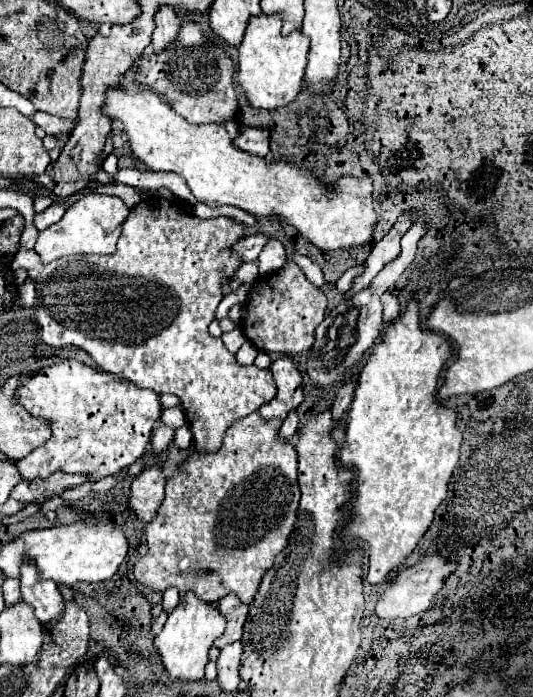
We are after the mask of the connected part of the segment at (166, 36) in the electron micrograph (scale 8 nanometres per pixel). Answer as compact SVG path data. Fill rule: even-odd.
M162 6L156 16L156 30L152 34L154 52L156 54L164 52L172 44L172 40L178 38L178 30L180 30L180 16L174 12L174 8Z

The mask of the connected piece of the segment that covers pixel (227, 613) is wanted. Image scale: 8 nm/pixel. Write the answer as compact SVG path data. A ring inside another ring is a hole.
M228 594L222 600L218 600L218 610L226 618L226 630L220 638L214 640L214 646L224 648L226 644L232 644L242 638L242 626L248 616L248 606L238 602L234 594Z

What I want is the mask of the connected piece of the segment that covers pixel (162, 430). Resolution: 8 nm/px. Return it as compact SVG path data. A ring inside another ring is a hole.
M158 424L154 428L154 432L152 432L152 448L154 448L154 454L160 456L168 448L168 444L172 442L172 438L174 438L174 430L168 428L168 426Z

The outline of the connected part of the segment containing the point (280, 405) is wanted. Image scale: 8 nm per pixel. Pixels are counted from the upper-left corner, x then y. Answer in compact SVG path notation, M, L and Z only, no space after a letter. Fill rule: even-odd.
M278 358L270 366L270 370L274 374L278 394L270 404L262 406L258 414L262 416L262 420L284 420L292 410L298 410L304 400L302 376L292 358Z

